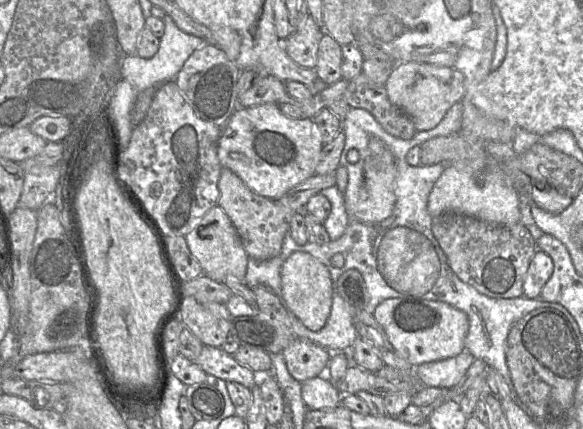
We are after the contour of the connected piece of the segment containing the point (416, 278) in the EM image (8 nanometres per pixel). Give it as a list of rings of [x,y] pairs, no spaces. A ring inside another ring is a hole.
[[[461,102],[454,104],[447,111],[437,126],[430,130],[417,131],[410,139],[401,139],[391,135],[381,126],[381,124],[371,115],[370,112],[362,108],[359,109],[350,107],[346,116],[341,119],[341,131],[343,131],[345,134],[345,146],[341,155],[340,165],[348,169],[348,166],[355,163],[357,174],[362,176],[362,158],[367,154],[370,136],[378,137],[389,148],[396,161],[396,201],[391,214],[380,222],[365,223],[349,219],[345,233],[337,240],[330,240],[324,244],[310,242],[306,244],[298,244],[292,239],[288,232],[283,240],[281,253],[278,256],[265,261],[249,258],[247,273],[244,280],[246,284],[251,288],[256,286],[265,286],[275,293],[279,298],[281,298],[281,267],[283,262],[291,253],[295,251],[308,252],[328,268],[333,283],[332,304],[329,317],[326,323],[319,330],[311,331],[306,328],[290,310],[288,310],[288,328],[294,333],[294,337],[306,339],[318,344],[329,350],[331,353],[351,350],[354,342],[358,338],[356,328],[353,324],[353,306],[341,297],[338,292],[336,282],[340,275],[345,271],[349,269],[357,269],[363,276],[370,300],[374,301],[374,305],[379,305],[382,301],[388,298],[418,298],[443,301],[467,314],[469,329],[465,338],[465,350],[454,357],[414,366],[414,377],[422,386],[436,388],[455,387],[457,384],[459,384],[469,367],[476,359],[483,360],[490,369],[495,369],[498,371],[510,384],[509,370],[506,362],[506,339],[511,326],[516,320],[526,315],[530,311],[541,307],[551,307],[553,303],[543,301],[539,297],[527,298],[525,296],[520,296],[510,299],[492,298],[481,294],[471,285],[461,281],[451,269],[446,260],[445,254],[433,235],[433,217],[428,212],[428,198],[430,192],[435,182],[441,176],[444,166],[442,163],[432,165],[419,164],[412,166],[406,161],[406,154],[412,147],[421,145],[424,141],[437,136],[449,136],[458,133],[462,125],[462,111],[463,106]],[[336,254],[341,254],[343,256],[343,265],[341,267],[337,267],[333,264],[333,256]]]

